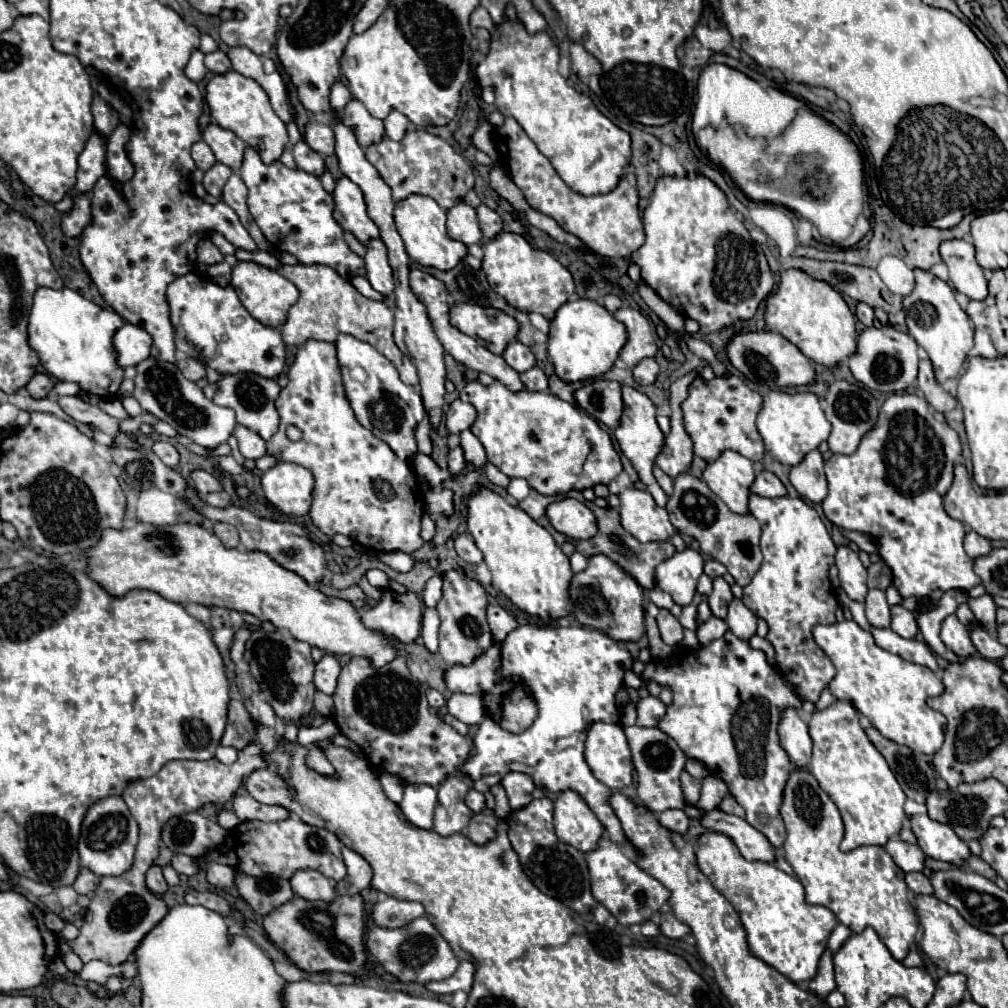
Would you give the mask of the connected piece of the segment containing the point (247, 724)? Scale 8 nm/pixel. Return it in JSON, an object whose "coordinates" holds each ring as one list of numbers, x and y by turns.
{"coordinates":[[232,700,228,706,228,726,222,736,222,746,244,750,256,738,256,722,240,700]]}

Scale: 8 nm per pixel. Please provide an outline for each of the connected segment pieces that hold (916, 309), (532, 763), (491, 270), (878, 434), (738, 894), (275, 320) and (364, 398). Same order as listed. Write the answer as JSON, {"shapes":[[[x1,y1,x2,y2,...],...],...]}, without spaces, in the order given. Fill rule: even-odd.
{"shapes":[[[914,270,914,274,916,274,916,288,910,296,904,298,908,334,914,336,918,346,922,346,928,352,936,380,942,384,948,378,956,378,960,374,962,364,974,346,972,344,974,330,970,326,970,318,958,306,952,288,946,282,924,270]],[[530,624,512,630,502,642,500,652,502,678,524,686,524,692,530,694,538,704,538,718,530,728,512,734,486,714,474,736,474,744,478,744,478,756,474,752,470,762,462,766,462,772,470,780,478,780,486,774,504,776,508,772,522,772,528,774,536,786,548,792,558,794,564,790,574,790,592,808,592,812,610,832,610,838,628,848,628,844,624,844,624,836,620,836,620,824,616,824,616,816,612,816,612,812,608,812,608,804,604,804,604,796,608,796,610,790,592,776,584,760,584,742,578,740,576,746,564,750,558,750,556,742,560,738,568,738,586,730,586,708,590,706,598,706,600,712,606,706,606,722,620,720,616,692,622,686,624,674,632,668,630,652,618,648,618,644,610,636,598,630,582,626,552,628]],[[502,232,484,242,482,248,482,270,486,274,486,280,490,288,512,308,518,308,522,312,538,312,544,318,552,320,556,310,574,294,572,274,552,254,532,248,520,234]],[[892,394,886,398,886,402,882,404,880,408,880,414,878,414,878,420,874,424,872,430,868,430,858,446,858,450,852,454,852,456,832,456,826,464,824,464,824,472,826,472,826,480,828,480,828,496,826,500,822,502,822,508,824,508,824,514,826,518,836,524,836,526,842,526,846,530,856,530,856,532,864,532,868,536,874,538,876,546,878,546,878,552,882,556,882,560,890,566,892,570,892,584,896,586,896,590,900,592,902,598,908,598,908,596,928,596,932,590,964,590,968,592,970,588,978,586,980,584,980,578,972,572,972,564,974,560,968,558,968,554,964,552,964,546,962,546,962,540,964,540,964,534,966,534,966,528,962,522,950,518,944,508,942,508,942,498,944,494,948,492,952,480,954,480,954,464,958,462,962,454,962,448,960,448,960,438,956,434,956,430,952,430,948,424,938,424,932,416,932,410,928,406,928,402,916,394]],[[704,832,698,838,696,858,702,874,738,912,752,956,772,966,794,984,812,980,818,972,828,936,836,926,836,916,824,906,808,904,804,900,804,888,794,876,768,862,744,860,728,836]],[[238,262,232,270,232,288,236,290,242,306,250,312,254,320,258,320,264,326,278,328,288,320,288,310,290,306,296,304,298,300,298,288,288,282,280,272,258,266,254,262]],[[340,334,334,344,336,358,342,370,346,398,356,414,356,420,380,440,384,440,396,452,396,456,400,456,402,460,414,460,418,454,414,430,426,413,420,393,412,386,406,386,400,380,392,362,386,360,370,344,348,334]]]}

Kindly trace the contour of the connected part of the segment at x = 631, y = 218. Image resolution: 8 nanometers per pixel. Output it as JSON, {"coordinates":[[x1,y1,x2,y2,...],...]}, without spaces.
{"coordinates":[[506,118,504,126,500,128,498,150,512,168,514,184,524,192,528,204,554,218,566,232,578,236,590,250,594,250,594,254,610,260,628,258,644,244,644,228,638,212,638,190,630,186,626,178,622,178,610,194,580,196,572,192,514,118]]}

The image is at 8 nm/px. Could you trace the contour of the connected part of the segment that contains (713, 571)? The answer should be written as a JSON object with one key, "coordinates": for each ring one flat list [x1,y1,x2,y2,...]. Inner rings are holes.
{"coordinates":[[708,560,708,562,704,562,704,574,708,574,712,580,718,578,718,576,722,576,724,572,726,572,724,564,720,564,720,562,716,562,716,560]]}

